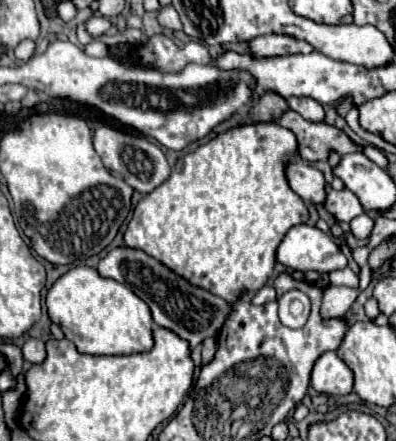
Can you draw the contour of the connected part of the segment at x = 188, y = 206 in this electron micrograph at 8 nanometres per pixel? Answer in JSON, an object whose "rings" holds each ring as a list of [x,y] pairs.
{"rings":[[[267,122],[231,128],[181,156],[171,176],[137,204],[123,236],[125,246],[143,250],[189,284],[229,302],[235,302],[243,294],[257,292],[273,274],[275,250],[285,232],[309,218],[305,202],[287,186],[285,178],[285,164],[293,148],[297,148],[293,132],[275,122]]]}

